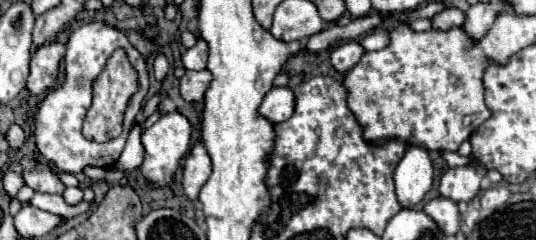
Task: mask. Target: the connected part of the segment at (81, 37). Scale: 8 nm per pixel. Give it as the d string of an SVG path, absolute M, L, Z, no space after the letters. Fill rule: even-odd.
M88 23L78 27L76 31L72 31L68 45L66 45L66 55L64 55L64 63L66 63L66 83L60 89L50 91L36 115L36 143L38 143L38 151L40 155L50 161L52 165L56 165L60 171L66 173L80 173L84 167L92 165L92 167L110 167L118 161L126 137L130 133L130 127L134 123L134 117L138 115L140 107L142 107L142 99L148 93L148 71L146 71L146 63L142 59L142 55L130 45L130 41L126 39L126 35L114 27L108 27L104 23ZM122 47L128 53L128 59L132 63L132 67L138 73L138 85L140 89L132 95L126 115L124 115L124 133L120 135L120 139L108 141L108 143L94 143L82 137L82 121L86 117L88 107L92 105L92 97L90 97L90 83L100 75L102 67L106 65L108 57L112 55L114 49Z

